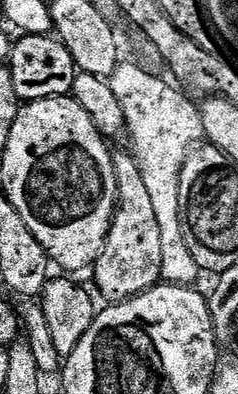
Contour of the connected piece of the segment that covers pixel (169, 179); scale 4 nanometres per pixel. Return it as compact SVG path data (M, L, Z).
M119 63L109 76L109 82L112 94L116 94L120 102L120 110L124 110L128 141L131 144L129 147L134 161L140 166L140 174L144 174L144 186L152 198L156 222L160 226L160 246L165 267L174 268L178 275L175 276L177 283L193 285L194 275L199 275L200 269L188 250L188 242L184 242L180 214L180 174L186 157L199 143L197 140L203 139L202 113L185 96L187 93L181 87L173 83L165 84L160 77L153 76L148 69L138 64Z

